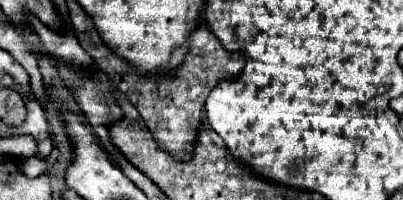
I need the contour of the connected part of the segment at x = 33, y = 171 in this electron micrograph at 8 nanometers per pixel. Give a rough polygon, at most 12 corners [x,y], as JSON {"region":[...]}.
{"region":[[38,156],[22,162],[22,172],[38,176],[48,168],[48,158]]}

